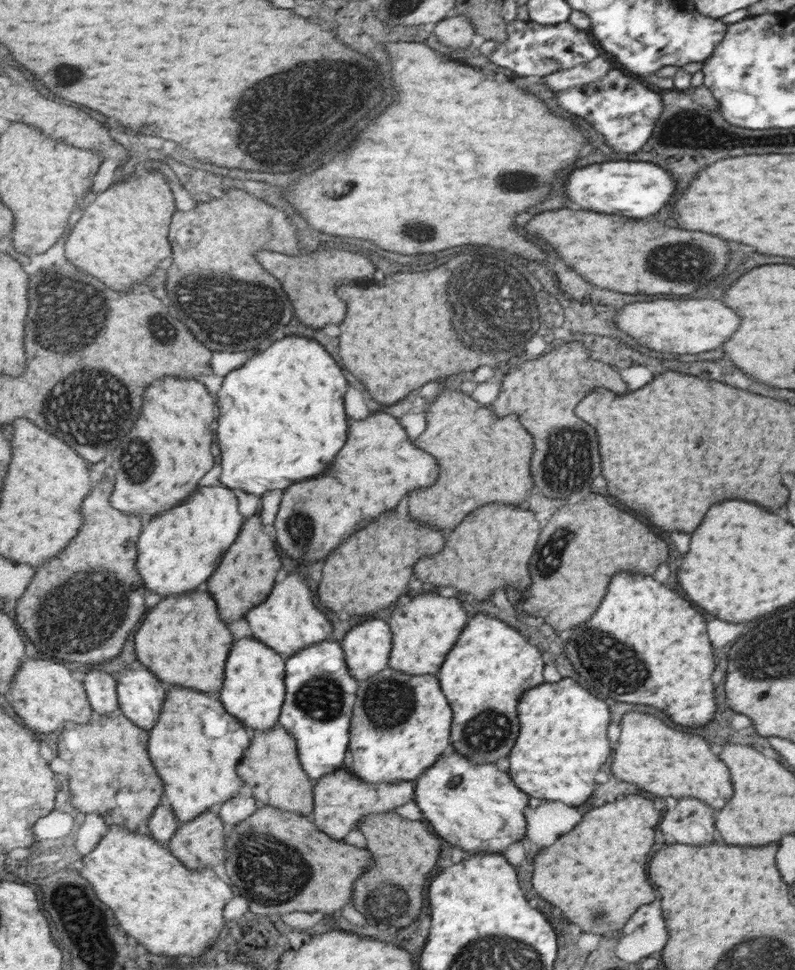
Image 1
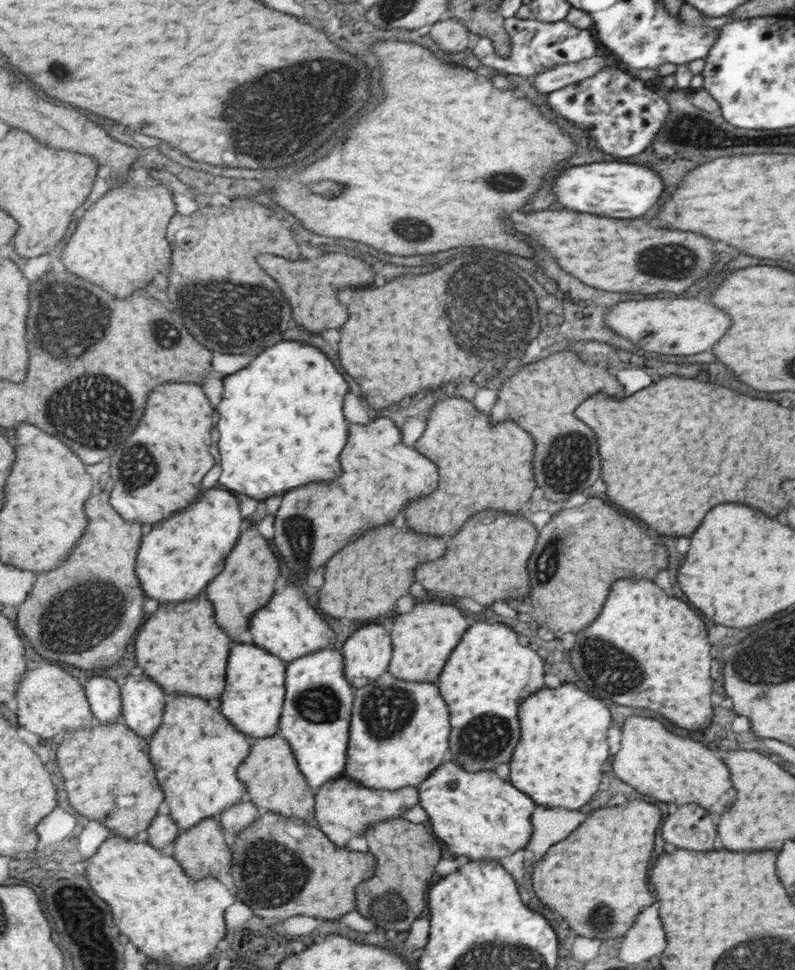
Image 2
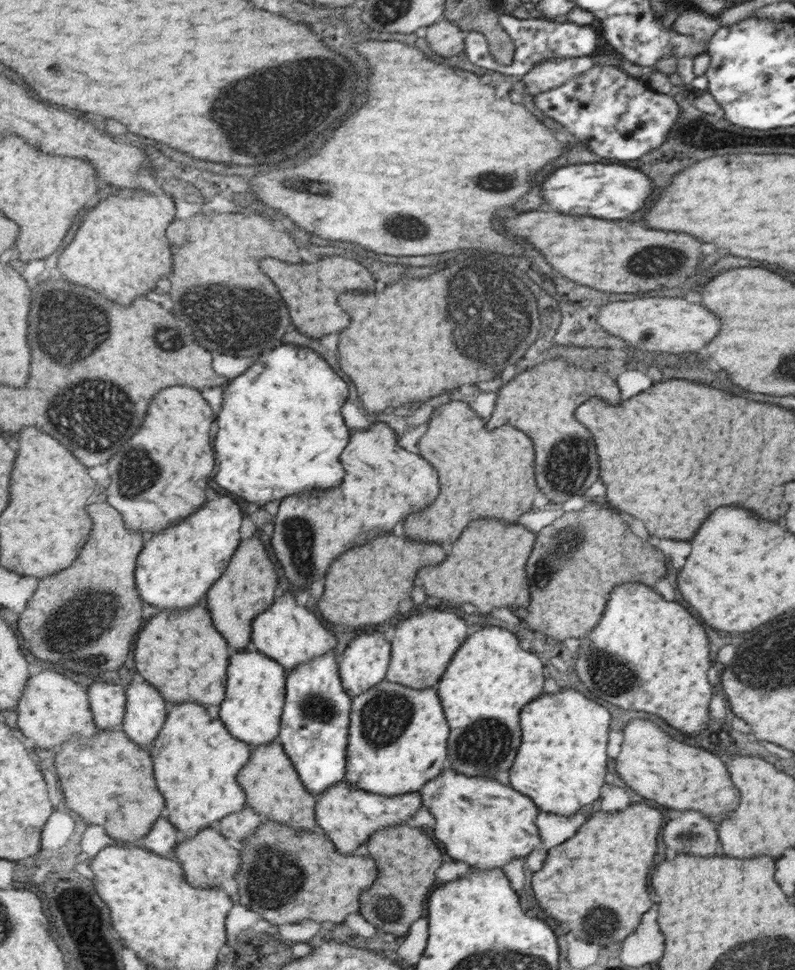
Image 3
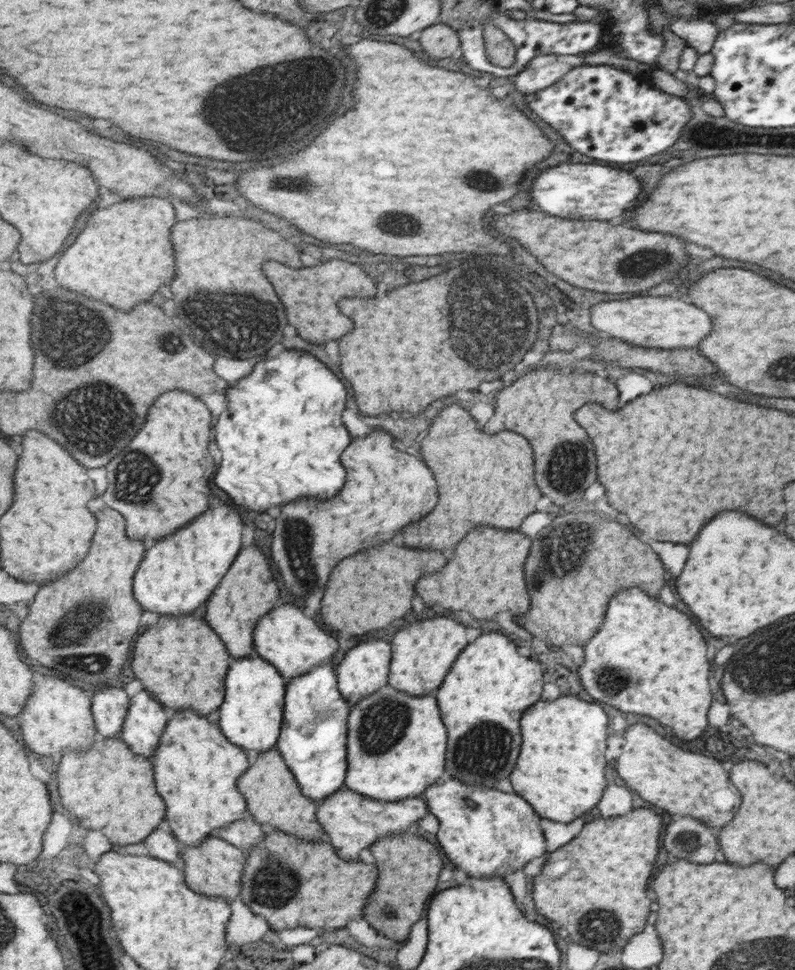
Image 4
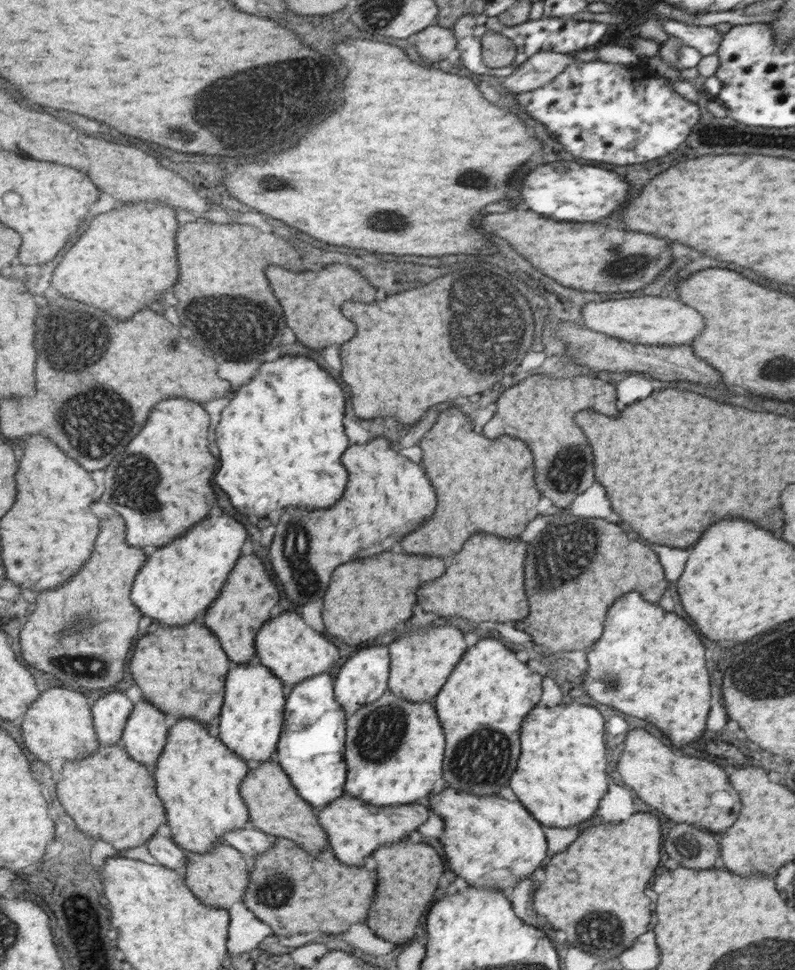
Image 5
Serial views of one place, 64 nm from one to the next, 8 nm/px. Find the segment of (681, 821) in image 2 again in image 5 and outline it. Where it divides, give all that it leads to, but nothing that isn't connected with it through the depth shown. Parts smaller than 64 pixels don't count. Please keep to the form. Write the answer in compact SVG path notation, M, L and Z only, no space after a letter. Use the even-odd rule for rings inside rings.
M681 822L671 825L666 854L686 868L712 868L720 860L721 846L712 833Z

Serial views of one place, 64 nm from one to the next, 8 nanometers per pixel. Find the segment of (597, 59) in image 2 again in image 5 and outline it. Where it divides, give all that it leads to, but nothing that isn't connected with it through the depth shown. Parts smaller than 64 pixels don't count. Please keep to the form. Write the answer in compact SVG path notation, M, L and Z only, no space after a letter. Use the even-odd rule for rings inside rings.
M538 51L526 63L522 63L512 74L504 77L502 85L509 92L525 93L552 82L572 61L574 54Z

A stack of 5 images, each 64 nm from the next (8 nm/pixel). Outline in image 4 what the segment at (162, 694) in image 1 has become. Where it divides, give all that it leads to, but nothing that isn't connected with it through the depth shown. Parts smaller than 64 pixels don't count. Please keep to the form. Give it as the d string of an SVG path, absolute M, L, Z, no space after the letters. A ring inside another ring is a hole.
M150 692L138 693L133 697L122 737L134 752L154 759L168 722L168 710Z

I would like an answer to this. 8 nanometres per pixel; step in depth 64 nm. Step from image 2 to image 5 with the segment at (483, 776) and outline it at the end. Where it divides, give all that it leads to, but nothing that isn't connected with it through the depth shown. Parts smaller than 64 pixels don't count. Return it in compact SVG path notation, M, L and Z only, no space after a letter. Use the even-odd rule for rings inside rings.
M444 785L440 786L440 791L434 791L427 801L429 808L437 812L444 820L444 832L440 842L446 850L450 868L459 878L463 878L469 886L481 886L481 888L500 888L506 894L513 890L526 876L530 876L546 858L546 836L542 826L526 812L526 808L520 802L508 802L502 800L508 798L498 794L490 796L478 796L472 792L454 792L454 790L444 790Z

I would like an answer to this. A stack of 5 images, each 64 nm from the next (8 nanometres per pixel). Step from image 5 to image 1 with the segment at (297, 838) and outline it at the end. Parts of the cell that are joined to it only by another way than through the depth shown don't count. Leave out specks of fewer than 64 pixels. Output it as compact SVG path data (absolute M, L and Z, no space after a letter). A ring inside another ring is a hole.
M281 722L272 731L258 731L253 734L253 743L240 766L247 787L265 805L313 816L317 808L316 783L310 778L301 761L297 736L290 733Z

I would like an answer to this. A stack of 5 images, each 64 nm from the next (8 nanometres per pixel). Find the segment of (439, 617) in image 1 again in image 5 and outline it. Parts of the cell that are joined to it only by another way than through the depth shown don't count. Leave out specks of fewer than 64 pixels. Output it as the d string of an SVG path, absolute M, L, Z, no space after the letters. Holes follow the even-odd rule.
M446 624L394 639L389 649L392 657L390 692L413 702L428 702L440 692L454 666L460 662L462 654L466 652L466 642L458 628Z

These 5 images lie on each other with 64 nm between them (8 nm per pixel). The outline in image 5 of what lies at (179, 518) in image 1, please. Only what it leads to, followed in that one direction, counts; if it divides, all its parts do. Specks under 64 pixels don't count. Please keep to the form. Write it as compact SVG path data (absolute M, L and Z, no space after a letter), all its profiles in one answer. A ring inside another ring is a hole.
M210 516L184 538L176 540L172 548L158 550L138 575L138 584L134 586L134 600L138 600L138 608L160 624L192 624L206 614L226 588L230 574L242 558L248 536L246 526L234 516Z

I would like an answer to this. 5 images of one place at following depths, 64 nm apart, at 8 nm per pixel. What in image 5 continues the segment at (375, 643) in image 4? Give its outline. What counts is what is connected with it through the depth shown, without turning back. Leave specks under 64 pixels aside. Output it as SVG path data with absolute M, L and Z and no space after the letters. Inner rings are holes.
M372 646L372 648L358 650L336 675L337 699L341 701L341 705L350 716L356 714L366 704L372 704L374 700L381 698L389 687L386 686L389 684L388 664L392 662L391 656L388 656L388 649L384 646Z

